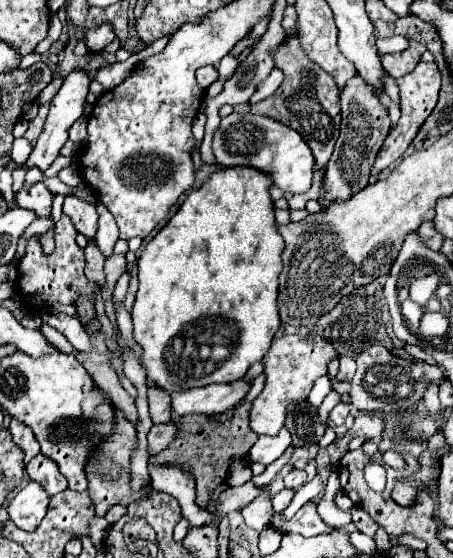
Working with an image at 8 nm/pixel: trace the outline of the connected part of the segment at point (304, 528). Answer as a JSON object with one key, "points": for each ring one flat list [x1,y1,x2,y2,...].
{"points":[[305,503,291,519,285,519,281,513,273,513,269,527,281,533,299,533,303,537,315,537,321,533,331,533,331,527,321,521,317,515,315,503]]}

